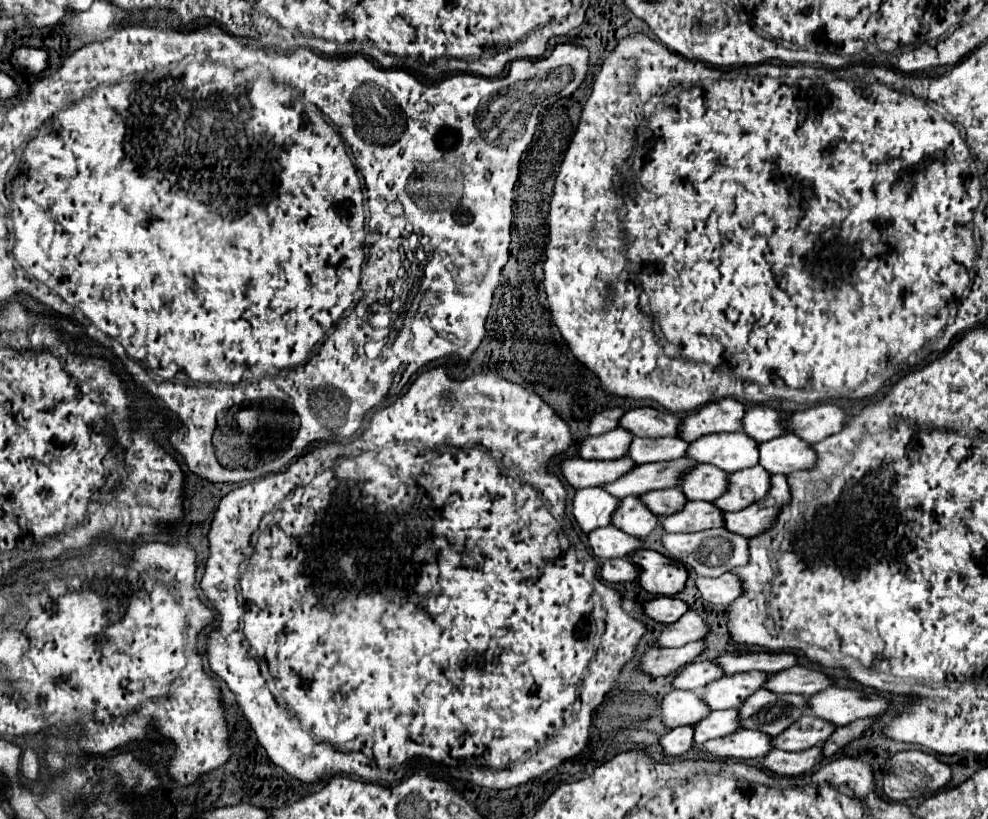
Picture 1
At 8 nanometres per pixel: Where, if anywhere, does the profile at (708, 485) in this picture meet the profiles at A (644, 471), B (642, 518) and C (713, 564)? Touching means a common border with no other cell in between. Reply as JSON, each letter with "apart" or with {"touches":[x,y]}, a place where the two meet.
{"A":{"touches":[685,472]},"B":"apart","C":"apart"}

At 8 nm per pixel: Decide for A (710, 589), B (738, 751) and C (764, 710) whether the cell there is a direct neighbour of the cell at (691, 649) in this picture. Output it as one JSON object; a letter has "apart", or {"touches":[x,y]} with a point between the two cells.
{"A":"apart","B":"apart","C":"apart"}

